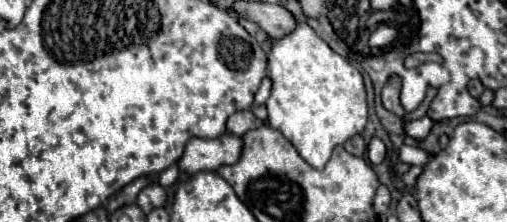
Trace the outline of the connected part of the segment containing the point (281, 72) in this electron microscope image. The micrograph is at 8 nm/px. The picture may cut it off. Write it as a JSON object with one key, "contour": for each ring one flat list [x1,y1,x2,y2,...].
{"contour":[[301,22,289,36,275,40,269,52,269,78,273,80,267,100,269,126,279,130,307,164,321,170,335,146,361,134,367,124,367,94,361,72,333,52,315,30]]}

